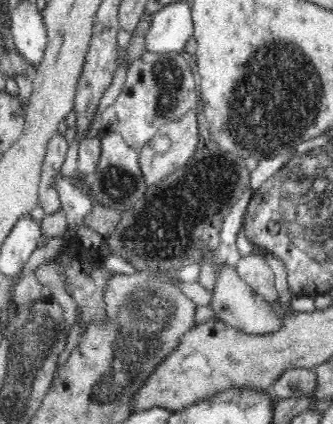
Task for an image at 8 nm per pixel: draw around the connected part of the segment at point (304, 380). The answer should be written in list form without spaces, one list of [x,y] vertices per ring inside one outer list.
[[[296,369],[283,372],[273,386],[273,394],[283,398],[301,397],[314,390],[315,372],[312,369]]]

